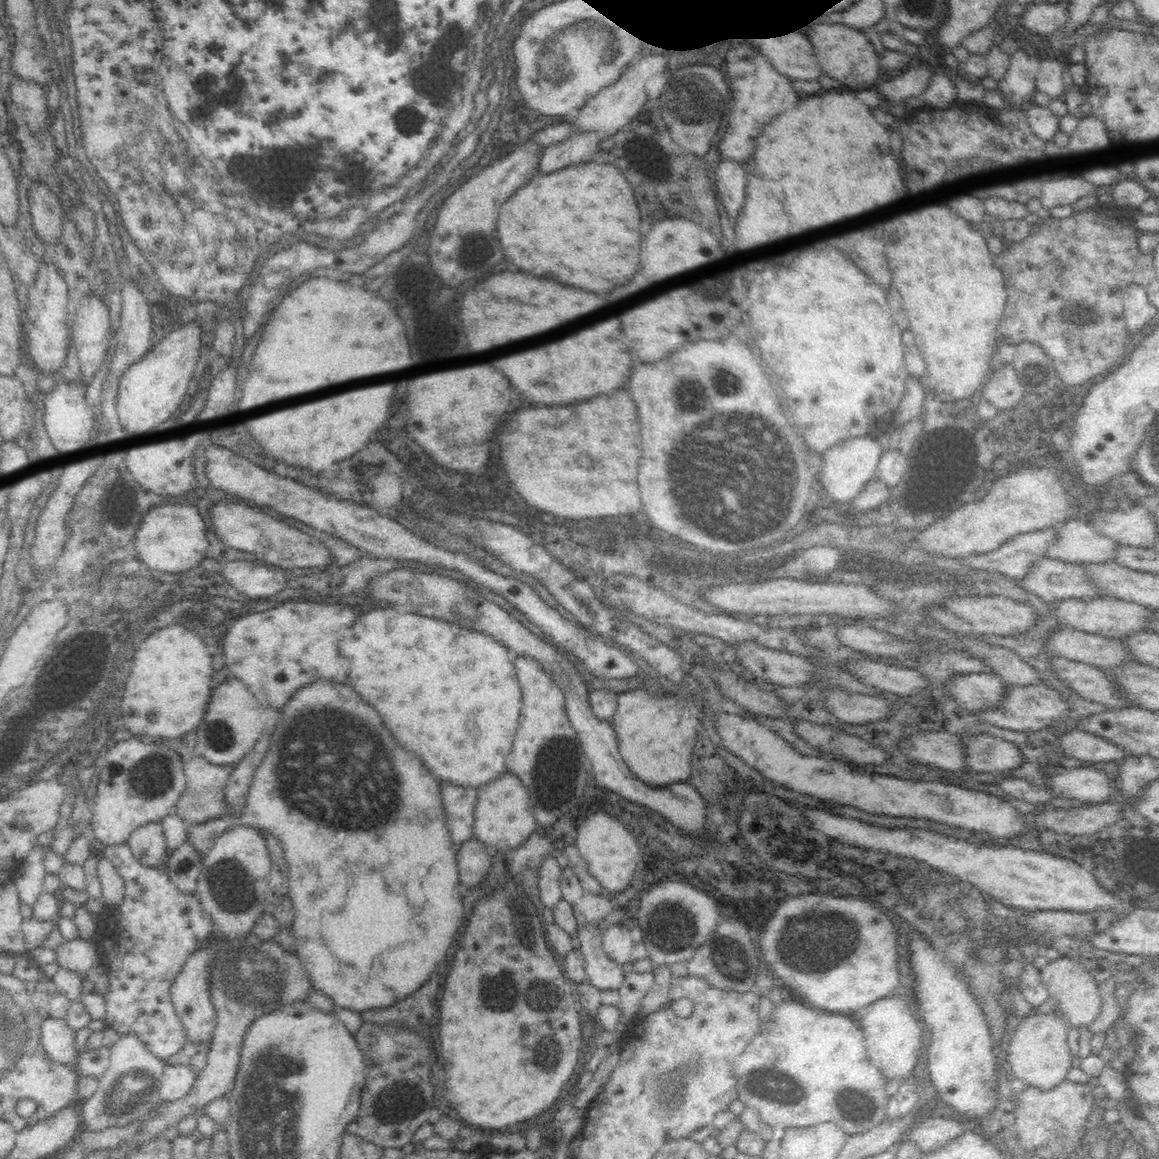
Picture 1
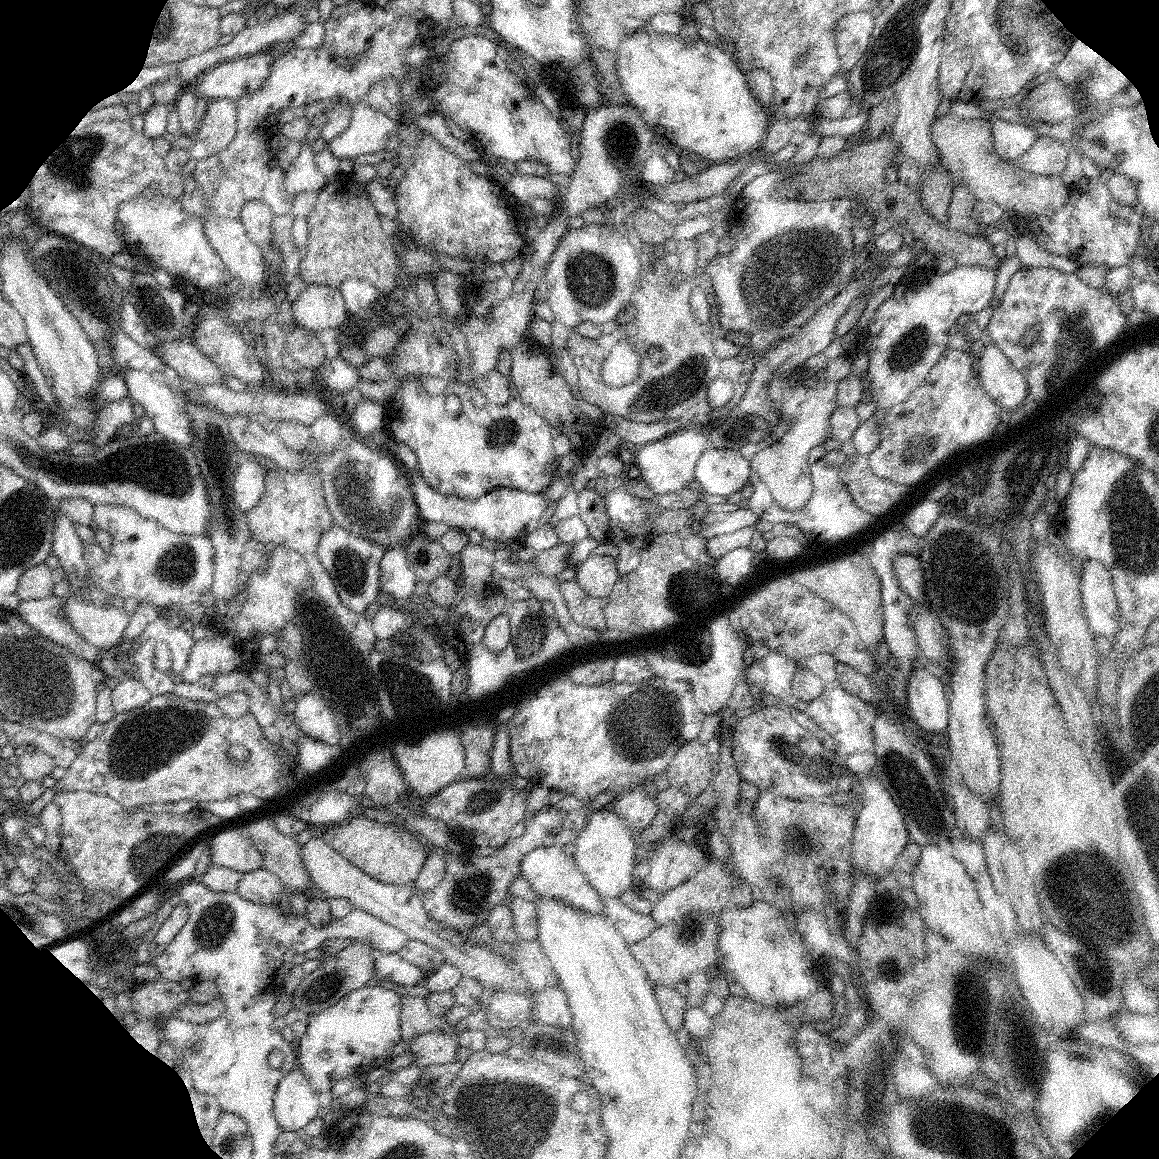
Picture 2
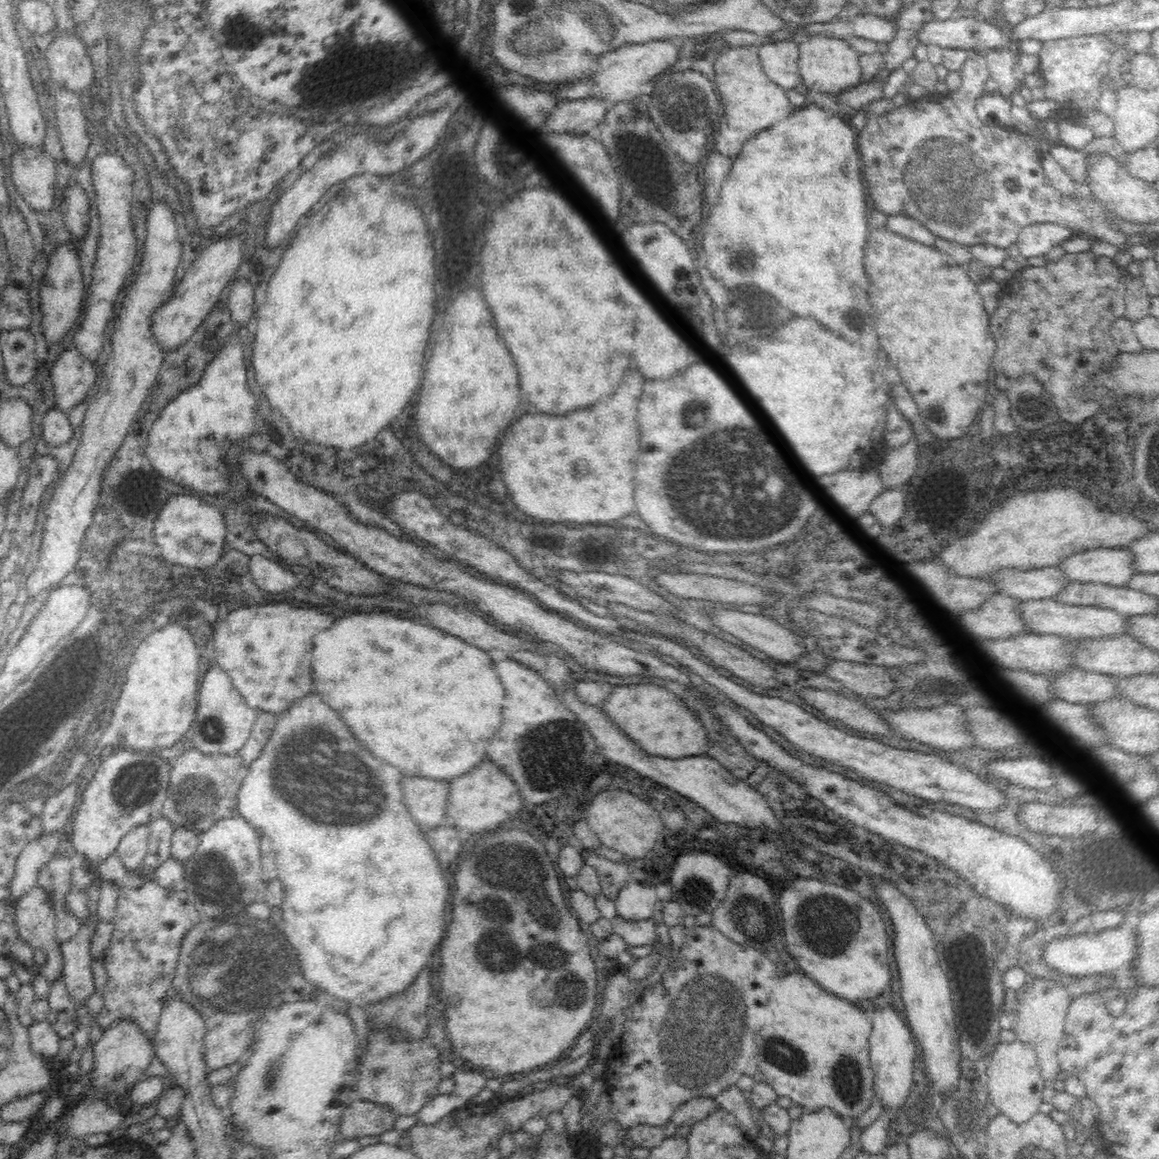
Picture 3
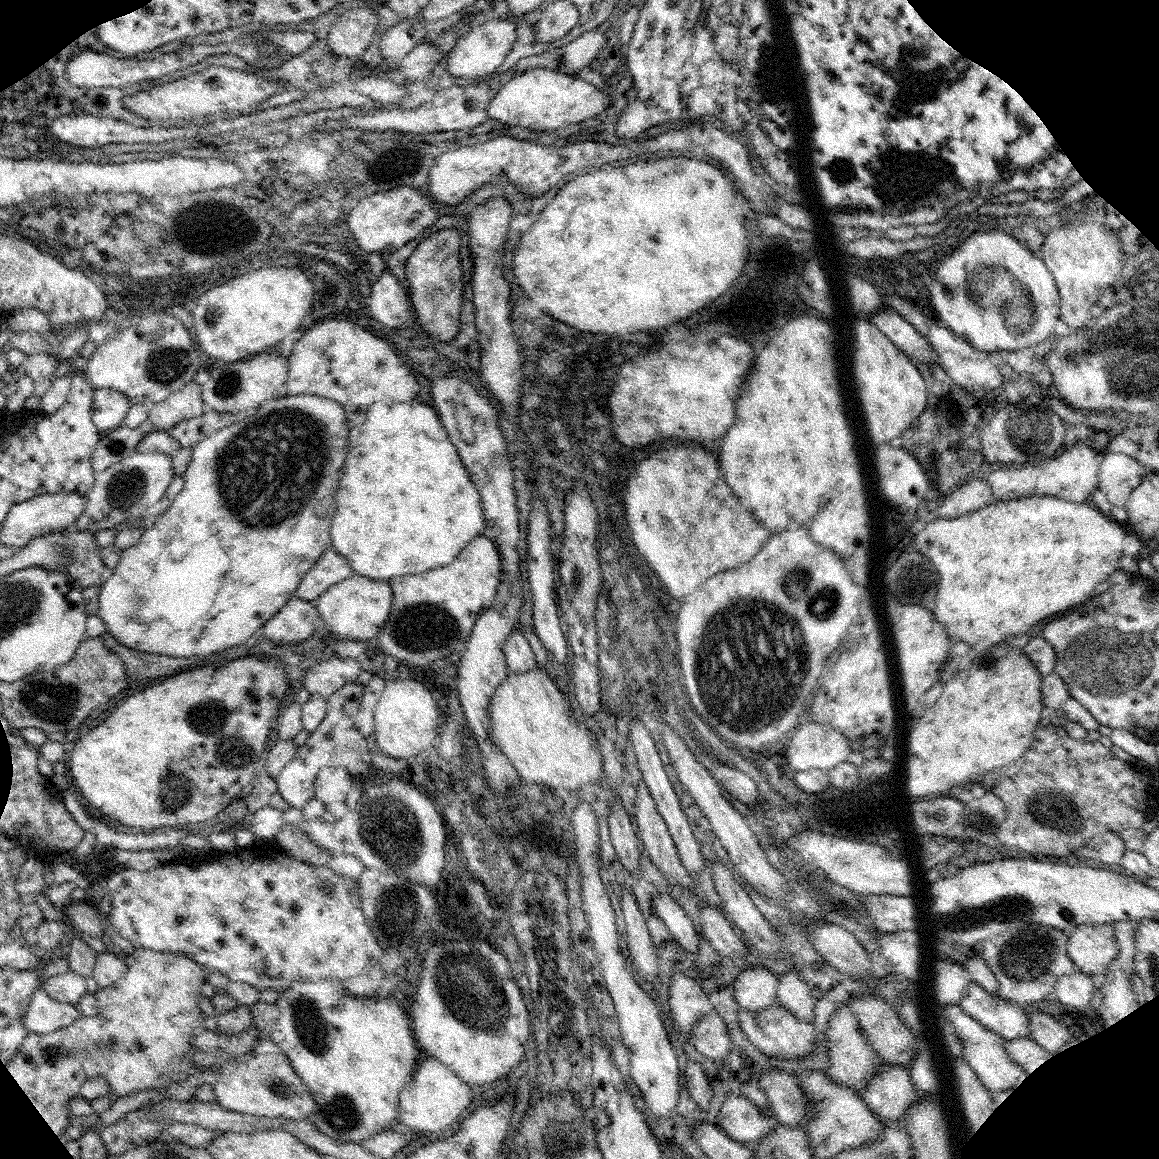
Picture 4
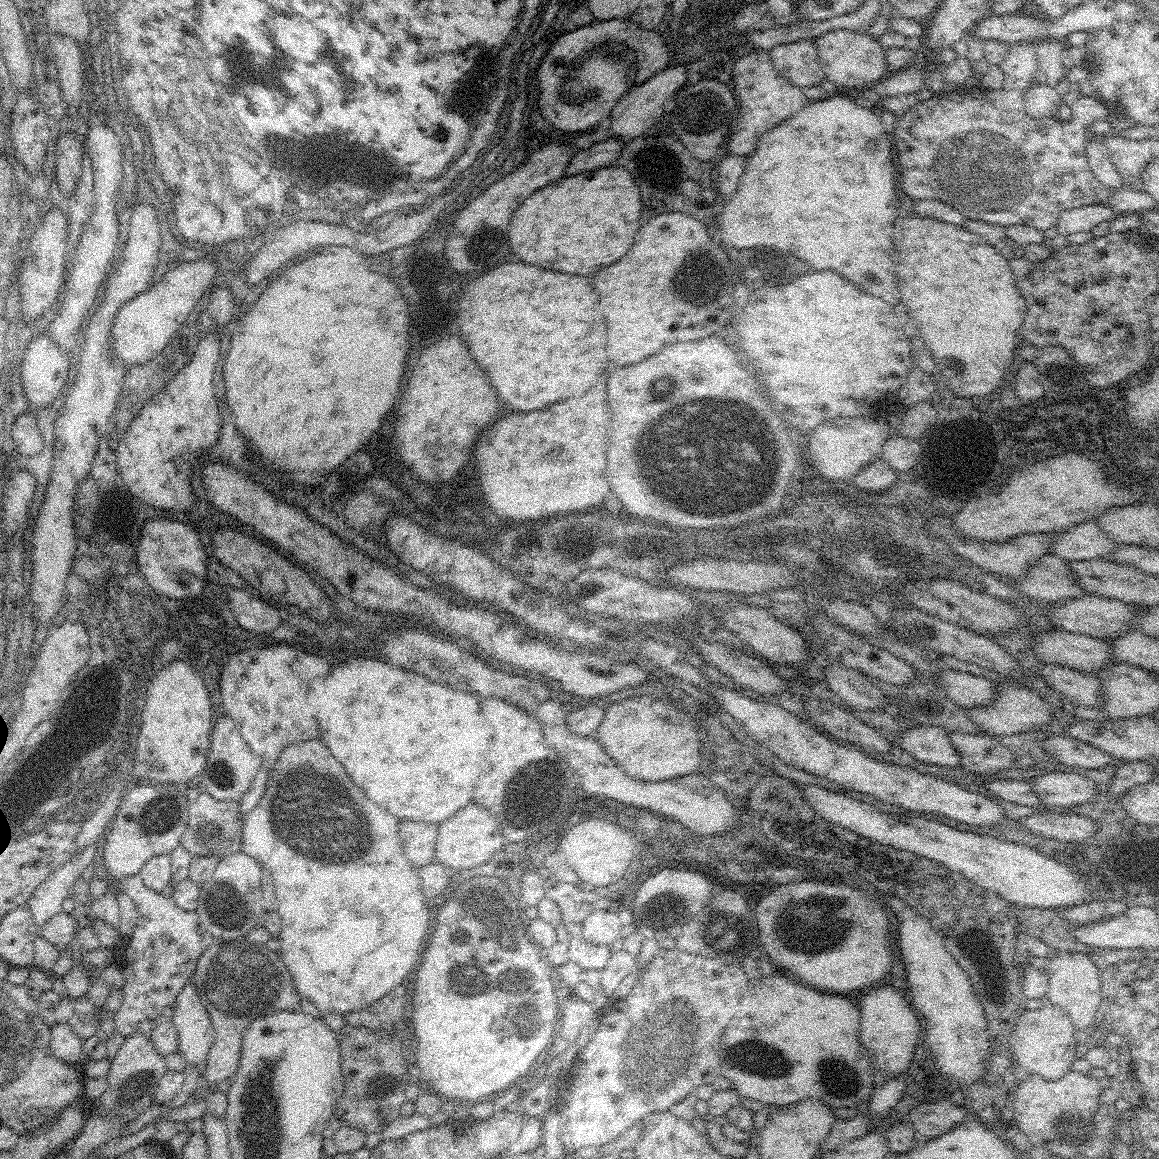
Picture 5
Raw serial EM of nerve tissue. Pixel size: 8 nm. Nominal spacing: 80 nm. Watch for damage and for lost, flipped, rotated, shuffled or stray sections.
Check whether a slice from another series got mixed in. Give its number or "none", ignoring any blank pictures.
2

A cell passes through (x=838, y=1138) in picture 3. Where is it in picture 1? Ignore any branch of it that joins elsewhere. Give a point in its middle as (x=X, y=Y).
(x=807, y=1155)

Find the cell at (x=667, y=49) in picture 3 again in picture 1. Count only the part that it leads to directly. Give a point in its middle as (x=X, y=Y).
(x=612, y=109)

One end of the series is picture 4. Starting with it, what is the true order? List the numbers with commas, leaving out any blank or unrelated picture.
4, 1, 5, 3

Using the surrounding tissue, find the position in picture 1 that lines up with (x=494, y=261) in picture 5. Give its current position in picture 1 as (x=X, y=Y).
(x=489, y=264)

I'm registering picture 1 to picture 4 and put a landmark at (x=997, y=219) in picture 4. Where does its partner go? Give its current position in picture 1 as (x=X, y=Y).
(x=522, y=12)

